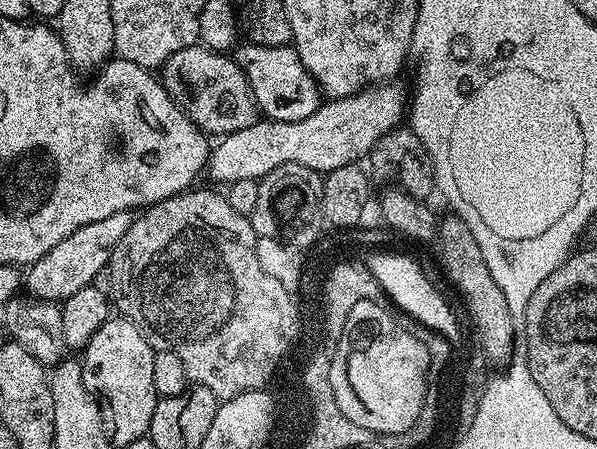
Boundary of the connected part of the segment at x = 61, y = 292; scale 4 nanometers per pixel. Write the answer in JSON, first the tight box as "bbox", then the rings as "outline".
{"bbox":[27,212,131,301],"outline":[[[130,212],[111,213],[111,217],[103,217],[103,221],[91,221],[91,225],[83,225],[75,229],[69,237],[63,237],[55,249],[51,249],[39,261],[35,261],[27,271],[27,291],[37,299],[63,301],[71,297],[71,293],[90,286],[97,274],[104,272],[109,265],[109,258],[115,245],[123,237],[131,222]]]}

